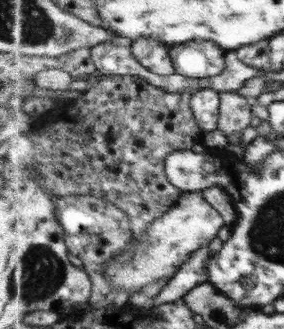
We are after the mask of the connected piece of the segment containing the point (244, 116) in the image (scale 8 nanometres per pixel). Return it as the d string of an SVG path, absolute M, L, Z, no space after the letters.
M238 91L221 93L221 128L231 141L237 141L254 120L252 99Z

